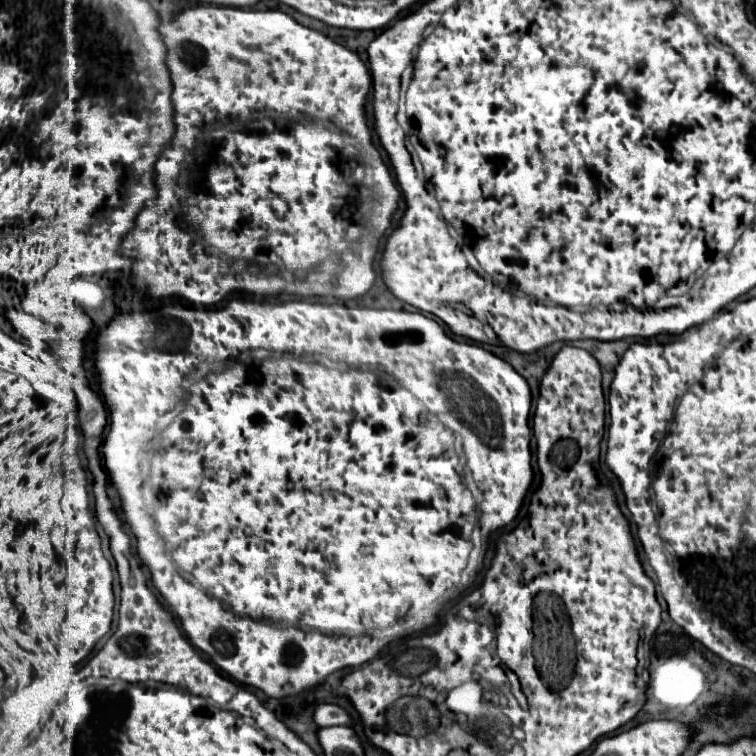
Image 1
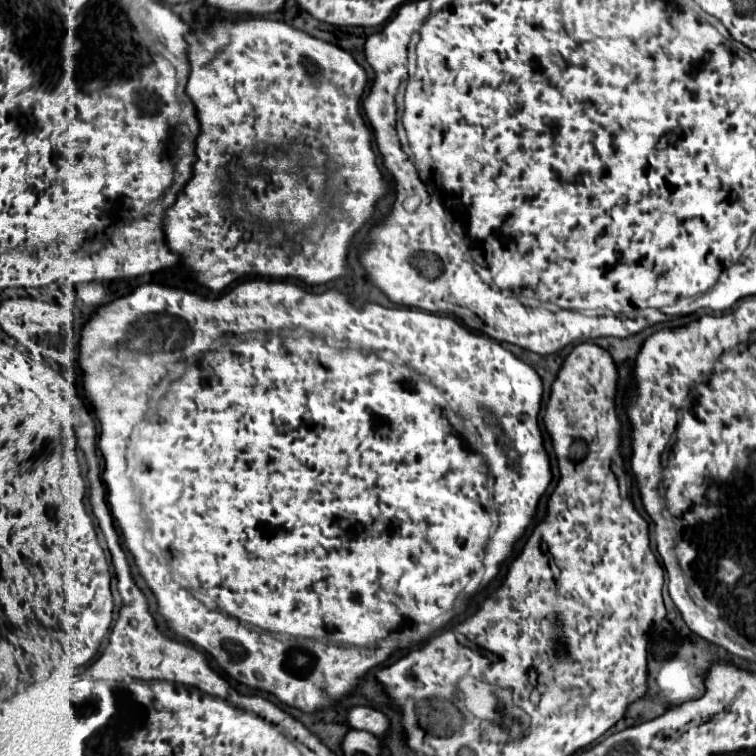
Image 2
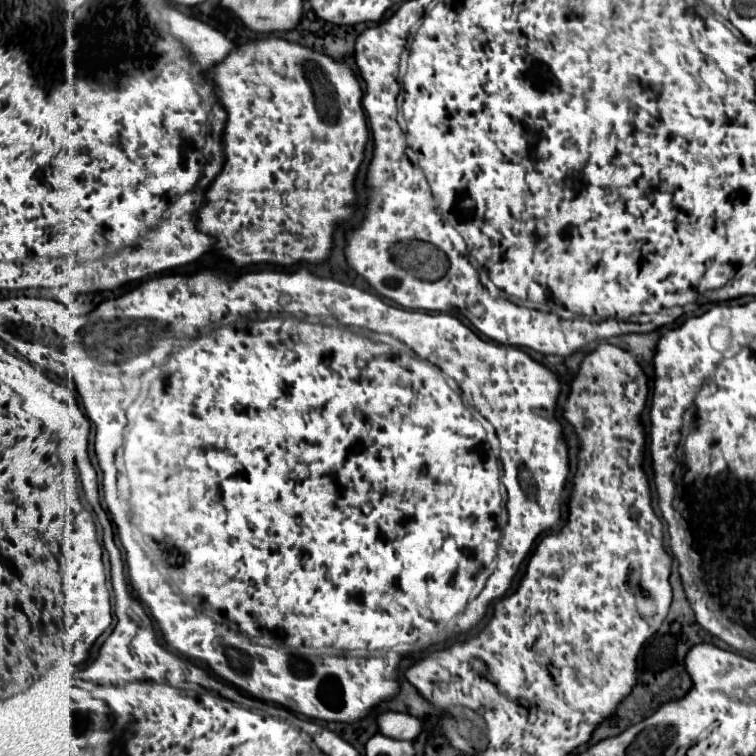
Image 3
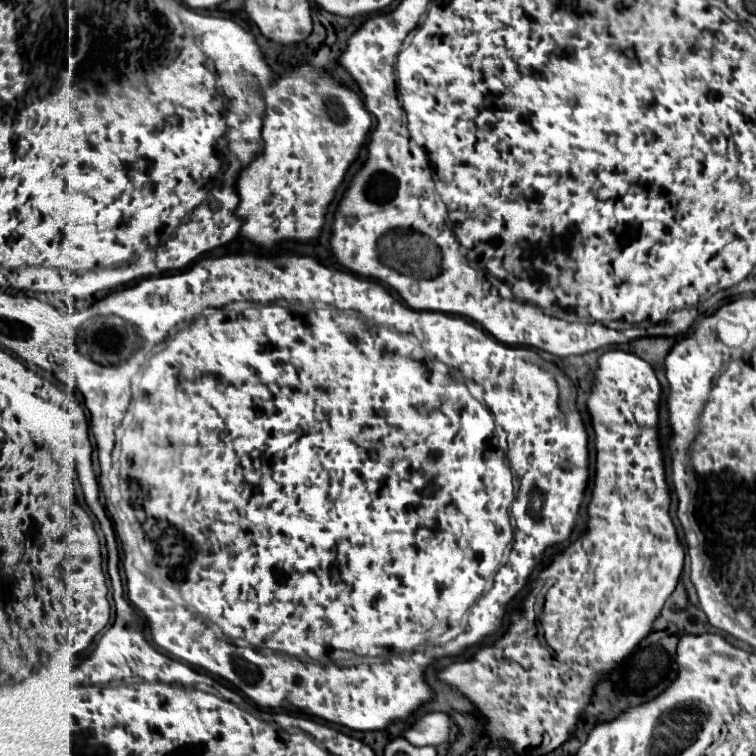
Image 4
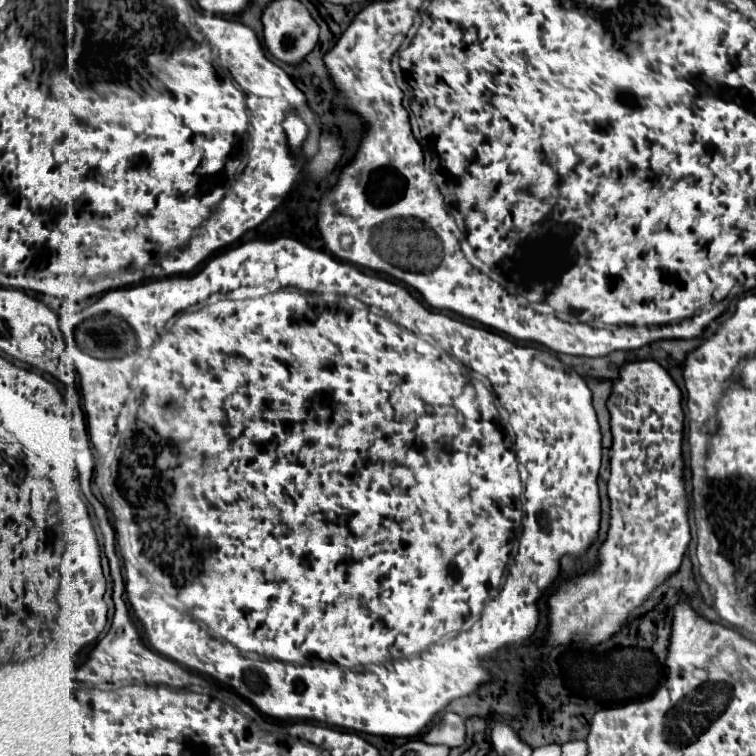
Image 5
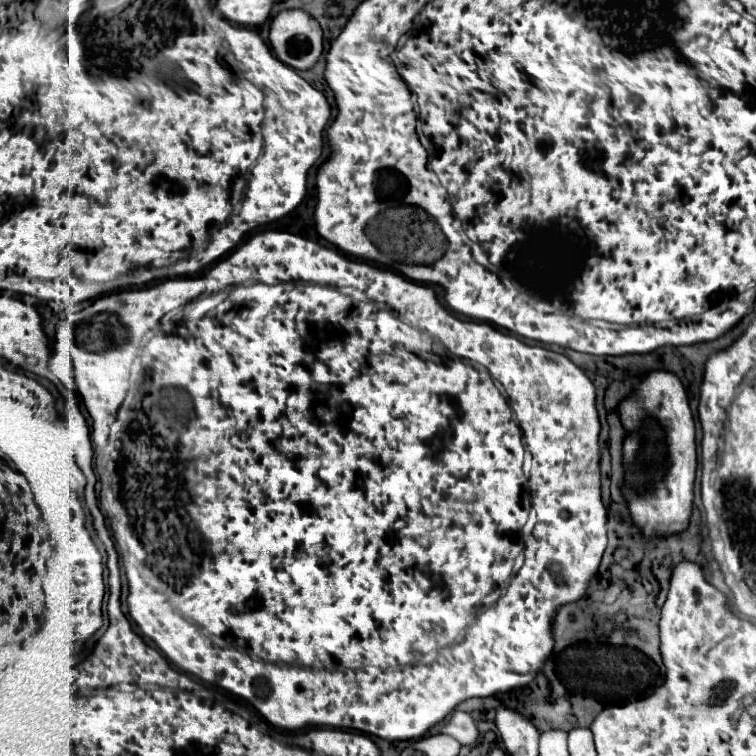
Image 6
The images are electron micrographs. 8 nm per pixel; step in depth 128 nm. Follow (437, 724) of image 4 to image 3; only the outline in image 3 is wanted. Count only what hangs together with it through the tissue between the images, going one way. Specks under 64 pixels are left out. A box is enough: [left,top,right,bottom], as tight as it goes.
[374,710,422,740]

